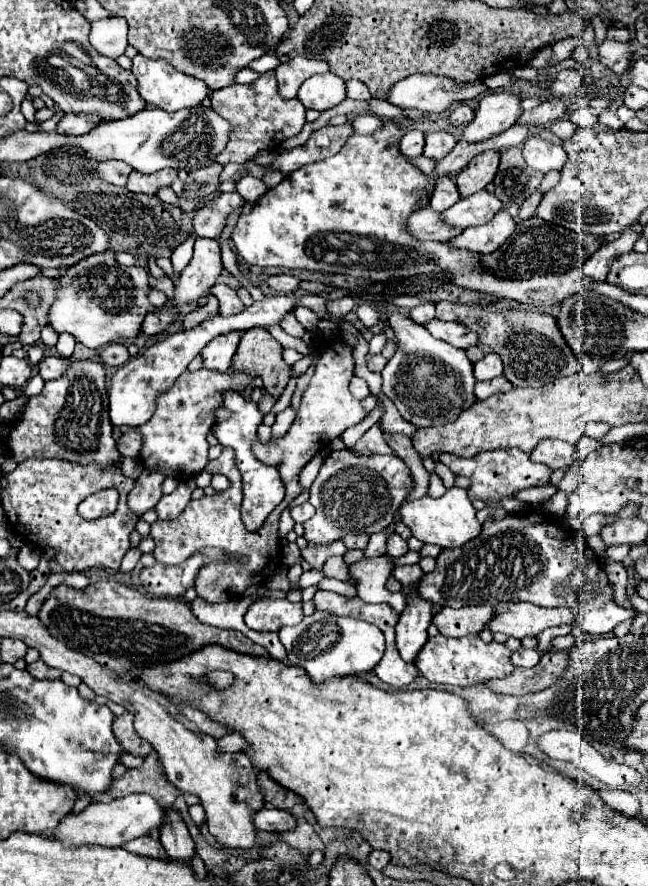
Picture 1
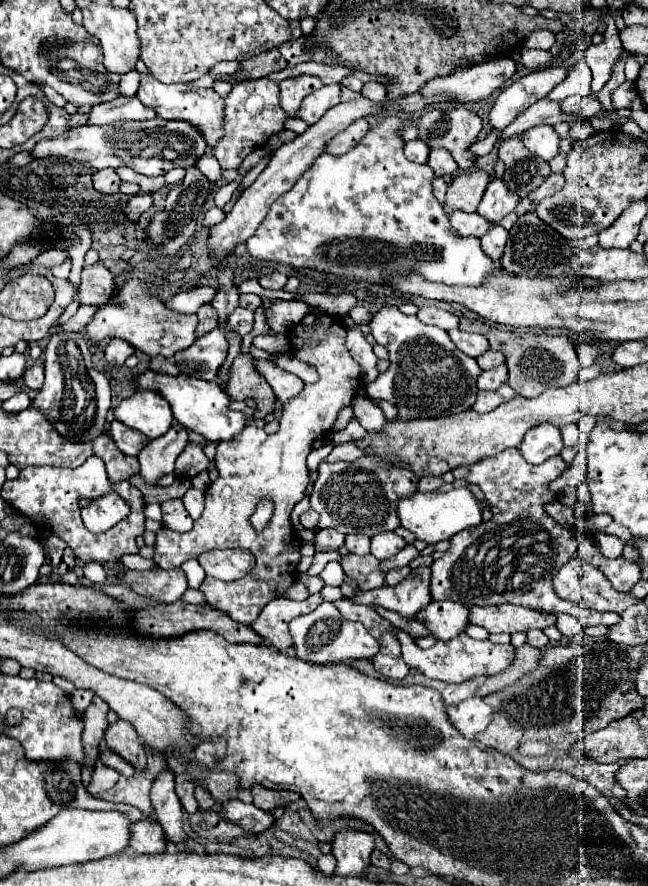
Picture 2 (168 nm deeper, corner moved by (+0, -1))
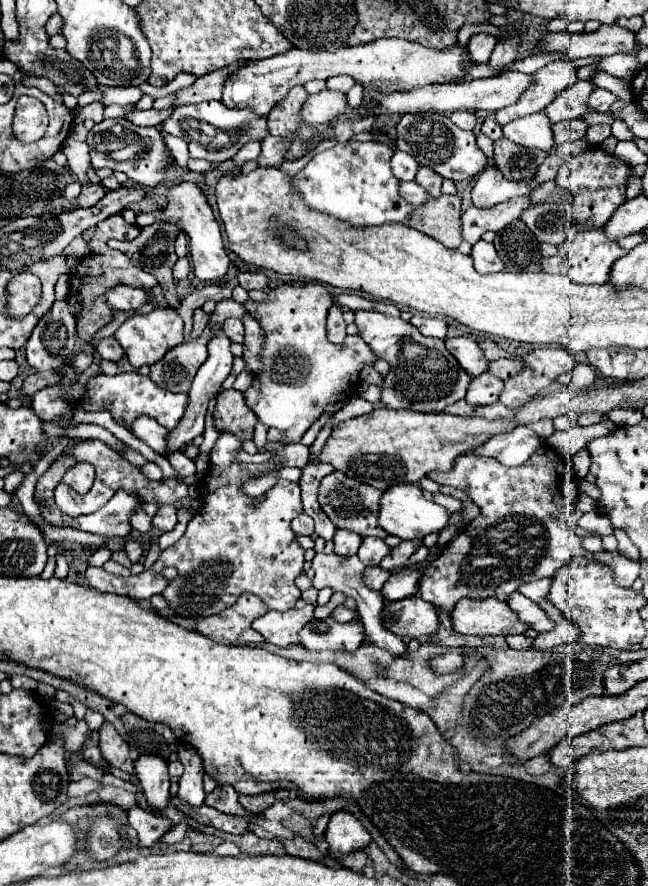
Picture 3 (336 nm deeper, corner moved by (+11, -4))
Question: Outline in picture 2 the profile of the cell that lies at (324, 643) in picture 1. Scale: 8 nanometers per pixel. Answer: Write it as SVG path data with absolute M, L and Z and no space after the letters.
M321 602L313 614L305 614L289 622L289 634L293 638L295 656L309 664L337 664L347 660L371 660L379 652L379 642L369 634L361 622L341 618L331 602Z

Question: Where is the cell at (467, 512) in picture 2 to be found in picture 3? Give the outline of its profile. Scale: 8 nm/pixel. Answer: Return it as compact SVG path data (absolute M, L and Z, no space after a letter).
M412 483L392 485L390 489L384 491L384 495L380 499L380 527L386 533L396 535L400 539L424 539L430 533L442 531L448 525L448 517L450 515L442 505L428 501L422 495L422 489Z

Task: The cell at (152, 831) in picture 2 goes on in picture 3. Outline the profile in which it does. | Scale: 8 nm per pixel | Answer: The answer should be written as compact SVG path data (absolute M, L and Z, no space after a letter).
M134 805L128 811L128 823L130 823L132 829L136 829L138 841L140 841L142 847L154 845L156 841L162 839L164 833L168 833L174 827L174 823L170 819L156 815L152 811L146 811L140 805Z

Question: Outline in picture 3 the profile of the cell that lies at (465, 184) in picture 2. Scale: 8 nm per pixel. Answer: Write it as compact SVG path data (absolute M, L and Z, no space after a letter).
M458 195L428 199L424 205L418 205L414 209L406 225L440 241L448 249L456 249L462 243L460 203L462 201Z

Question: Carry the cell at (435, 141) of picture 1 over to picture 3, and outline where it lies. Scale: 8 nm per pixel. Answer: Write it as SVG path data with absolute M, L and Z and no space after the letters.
M420 167L418 173L416 173L416 183L422 185L430 197L440 197L442 191L442 177L438 177L432 169L426 169L426 167Z

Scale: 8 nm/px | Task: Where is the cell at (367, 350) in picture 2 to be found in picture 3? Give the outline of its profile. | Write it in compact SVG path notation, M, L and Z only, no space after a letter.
M332 305L328 311L328 339L332 343L342 343L346 337L346 323L342 319L342 307L340 305Z

